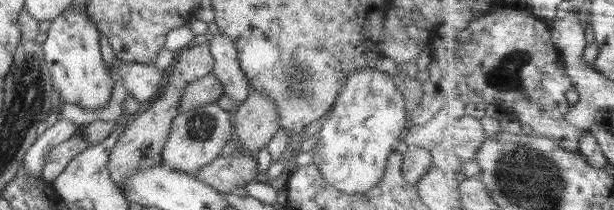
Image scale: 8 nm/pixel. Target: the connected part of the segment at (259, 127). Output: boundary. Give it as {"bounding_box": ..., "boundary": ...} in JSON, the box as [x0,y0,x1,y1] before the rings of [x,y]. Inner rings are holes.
{"bounding_box":[232,85,280,152],"boundary":[[[252,85],[249,86],[249,96],[232,114],[232,124],[237,144],[253,152],[266,148],[280,128],[275,104]]]}

